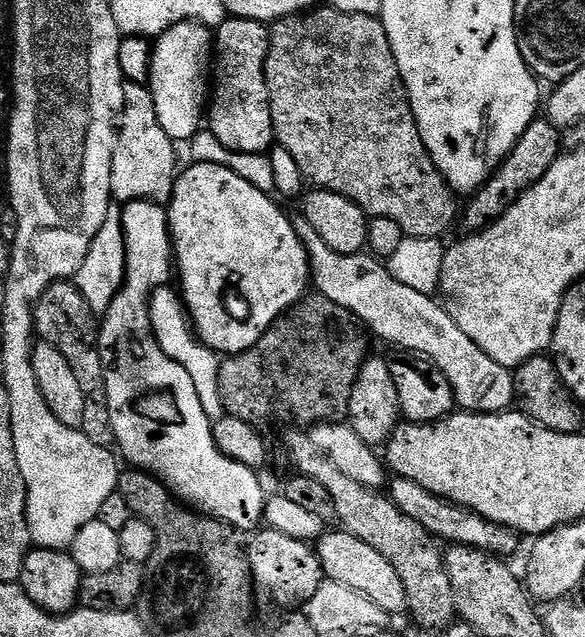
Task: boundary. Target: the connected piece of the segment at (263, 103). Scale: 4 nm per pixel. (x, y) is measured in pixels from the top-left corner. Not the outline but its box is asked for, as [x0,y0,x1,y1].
[205,17,275,154]

